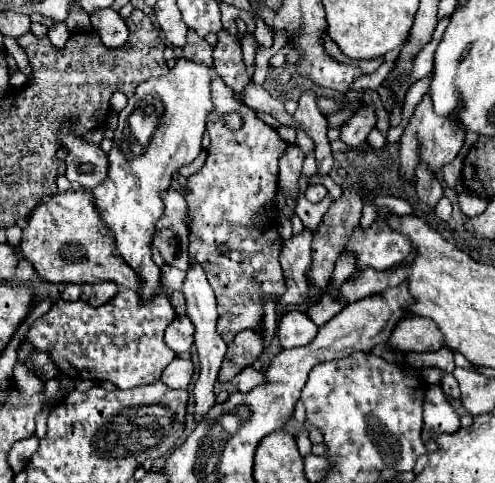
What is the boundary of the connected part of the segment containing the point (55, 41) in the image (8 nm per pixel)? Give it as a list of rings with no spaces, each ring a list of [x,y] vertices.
[[[61,22],[61,24],[55,24],[55,26],[49,30],[47,38],[51,40],[51,44],[53,44],[57,50],[65,48],[65,42],[69,40],[69,32],[67,32],[67,26],[65,26],[63,22]]]

